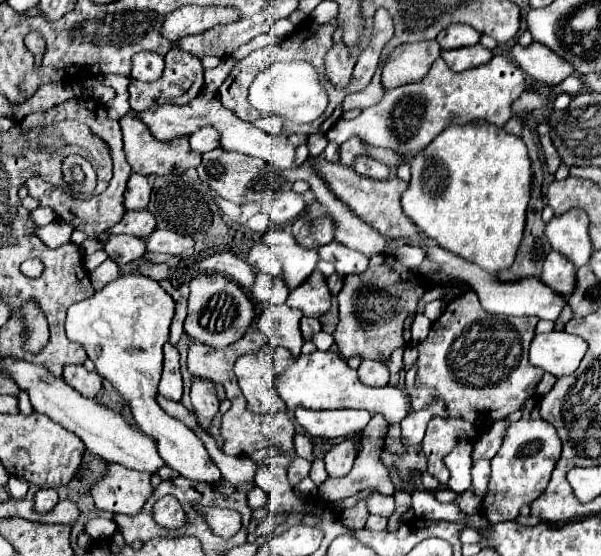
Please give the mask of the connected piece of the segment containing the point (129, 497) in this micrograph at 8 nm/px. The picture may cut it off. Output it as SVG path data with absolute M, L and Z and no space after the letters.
M107 464L103 478L93 484L95 506L111 514L139 514L149 494L153 494L151 476L119 464Z

